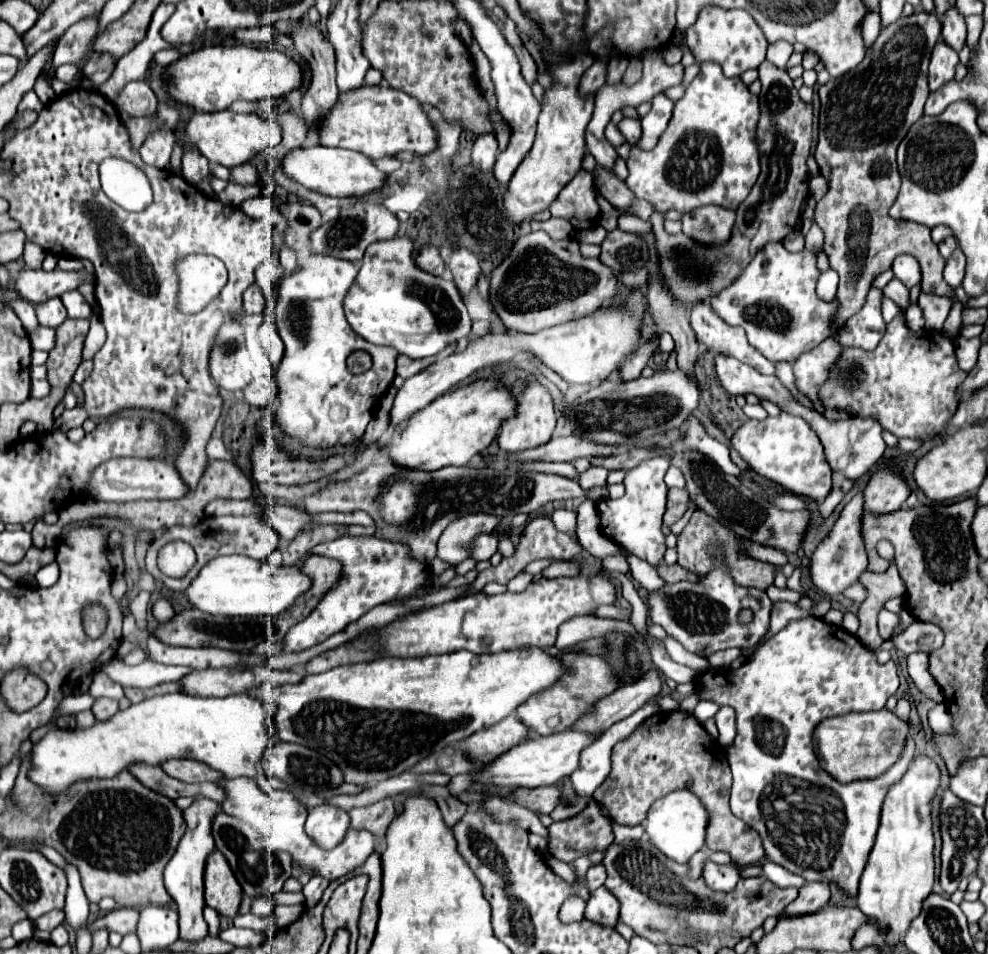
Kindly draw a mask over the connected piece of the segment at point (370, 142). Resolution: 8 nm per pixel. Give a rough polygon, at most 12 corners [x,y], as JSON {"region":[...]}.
{"region":[[390,86],[340,94],[324,146],[372,160],[438,148],[422,104]]}

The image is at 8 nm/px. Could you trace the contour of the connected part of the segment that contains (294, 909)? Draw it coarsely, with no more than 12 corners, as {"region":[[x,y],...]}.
{"region":[[280,906],[274,914],[274,924],[284,928],[292,924],[302,906]]}

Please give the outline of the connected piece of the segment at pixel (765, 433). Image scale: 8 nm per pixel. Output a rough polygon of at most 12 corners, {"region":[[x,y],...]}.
{"region":[[800,416],[748,420],[732,448],[758,476],[822,502],[832,470]]}

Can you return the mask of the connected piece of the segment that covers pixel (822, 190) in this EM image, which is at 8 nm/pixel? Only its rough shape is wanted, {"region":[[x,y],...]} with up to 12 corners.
{"region":[[812,176],[810,194],[820,200],[828,192],[828,180]]}

